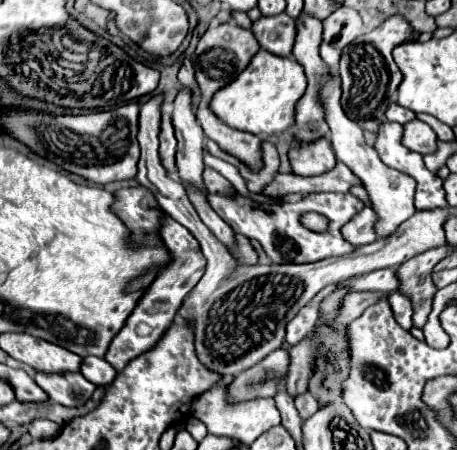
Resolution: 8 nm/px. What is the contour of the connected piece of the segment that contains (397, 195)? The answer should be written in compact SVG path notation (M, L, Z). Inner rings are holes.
M326 84L324 92L320 92L320 96L324 96L324 108L328 108L328 124L332 128L330 140L332 140L332 148L336 152L336 158L340 162L344 162L352 170L354 176L360 178L362 186L368 192L370 206L378 216L378 220L374 224L376 236L378 238L388 238L398 230L398 226L404 220L408 220L416 212L414 202L412 202L414 200L414 190L416 190L416 180L412 176L404 174L404 172L398 172L398 170L392 170L392 168L384 166L380 162L380 158L376 158L374 148L364 142L360 126L356 122L352 122L340 106L340 84Z

